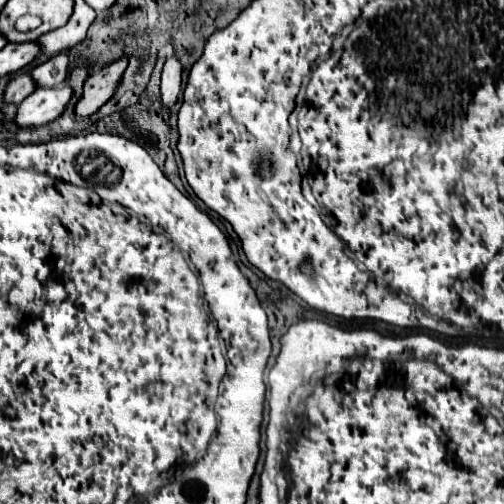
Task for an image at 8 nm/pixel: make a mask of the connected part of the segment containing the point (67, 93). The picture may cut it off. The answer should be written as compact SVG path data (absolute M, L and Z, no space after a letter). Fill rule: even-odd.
M69 85L53 87L53 89L39 87L19 105L15 121L21 127L47 125L63 115L71 97L73 97L73 89Z

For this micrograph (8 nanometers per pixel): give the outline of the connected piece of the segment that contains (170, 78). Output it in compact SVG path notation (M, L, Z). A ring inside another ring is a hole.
M171 55L165 61L163 67L163 79L161 79L161 97L163 97L163 105L171 107L181 91L181 73L183 73L183 65L179 63L179 59L175 55Z

